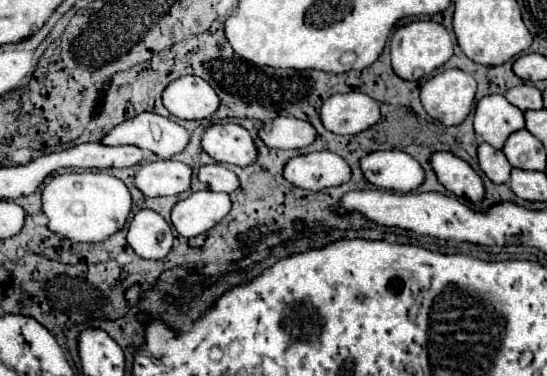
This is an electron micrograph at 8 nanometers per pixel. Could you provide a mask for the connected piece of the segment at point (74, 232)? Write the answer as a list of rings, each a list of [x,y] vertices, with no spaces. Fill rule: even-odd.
[[[66,172],[66,174],[54,176],[46,184],[46,188],[42,192],[42,208],[50,220],[48,228],[52,232],[56,232],[72,242],[102,242],[124,228],[128,214],[132,210],[132,196],[130,196],[128,186],[120,178],[114,178],[110,174],[104,174],[104,172]]]

